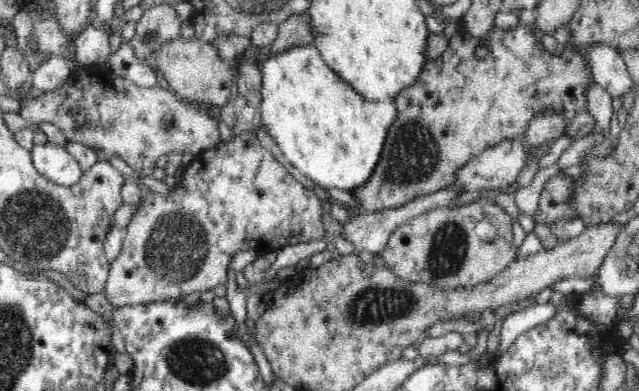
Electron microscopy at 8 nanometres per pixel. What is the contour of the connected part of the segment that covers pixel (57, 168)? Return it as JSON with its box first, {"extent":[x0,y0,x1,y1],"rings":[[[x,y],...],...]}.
{"extent":[31,144,84,186],"rings":[[[34,144],[31,155],[37,171],[59,186],[74,186],[84,176],[84,170],[80,168],[78,161],[57,144]]]}

